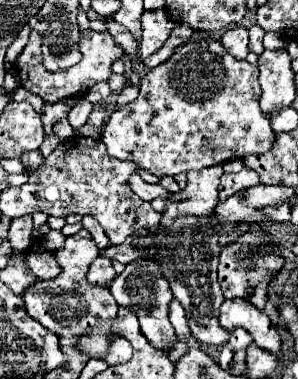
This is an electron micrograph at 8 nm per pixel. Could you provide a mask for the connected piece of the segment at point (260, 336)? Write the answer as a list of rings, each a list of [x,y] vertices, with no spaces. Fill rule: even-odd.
[[[226,299],[220,307],[220,325],[228,331],[232,327],[246,329],[254,343],[274,355],[280,355],[280,333],[270,323],[268,315],[256,309],[252,303],[244,299]]]

